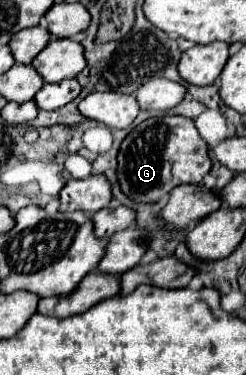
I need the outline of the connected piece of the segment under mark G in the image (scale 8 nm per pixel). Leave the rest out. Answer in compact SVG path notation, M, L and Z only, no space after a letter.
M154 116L138 124L122 142L118 152L118 180L122 192L136 202L166 200L170 190L180 184L198 184L210 172L208 146L202 140L194 120L186 116Z

